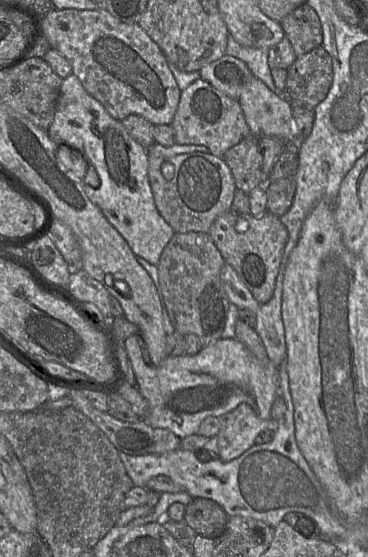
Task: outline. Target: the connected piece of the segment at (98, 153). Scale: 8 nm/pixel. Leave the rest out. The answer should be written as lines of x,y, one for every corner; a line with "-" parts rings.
73,73
64,78
61,83
54,118
48,129
48,134
56,144
66,144
72,147
69,170
79,179
83,181
87,173
87,160
93,165
100,178
100,185
94,188
89,183
84,183
83,188
86,195
102,210
107,220
123,236
135,255
157,265
164,247
175,231
161,216
155,205
148,176
148,153
146,148
135,141
121,121
114,119
104,106
84,89

